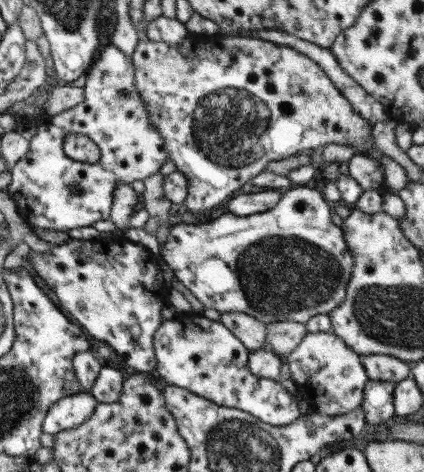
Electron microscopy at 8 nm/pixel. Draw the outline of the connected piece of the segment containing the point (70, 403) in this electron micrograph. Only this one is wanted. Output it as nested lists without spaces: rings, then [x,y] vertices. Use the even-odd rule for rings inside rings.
[[[90,392],[61,398],[50,406],[43,422],[43,432],[54,435],[60,430],[78,428],[82,422],[86,422],[86,418],[90,418],[94,403]]]

